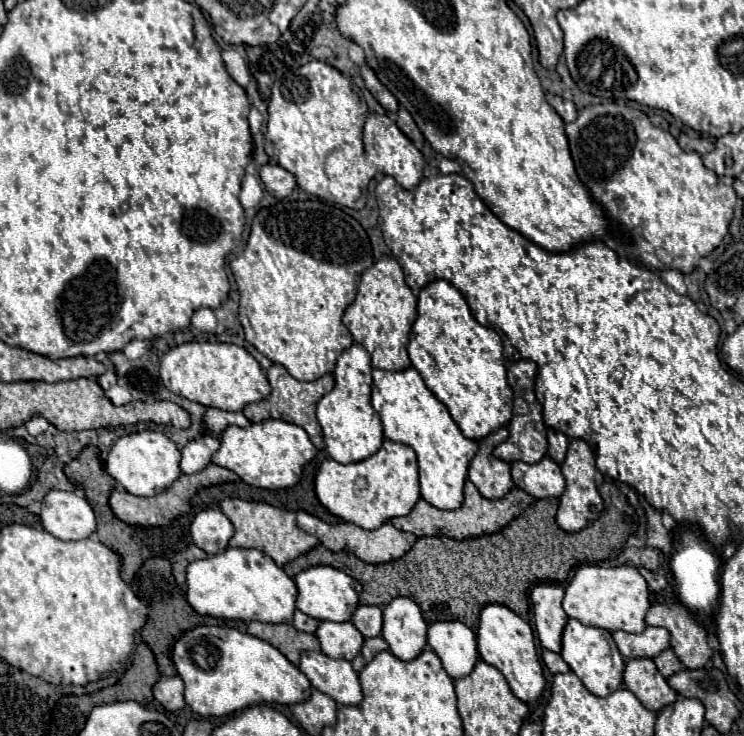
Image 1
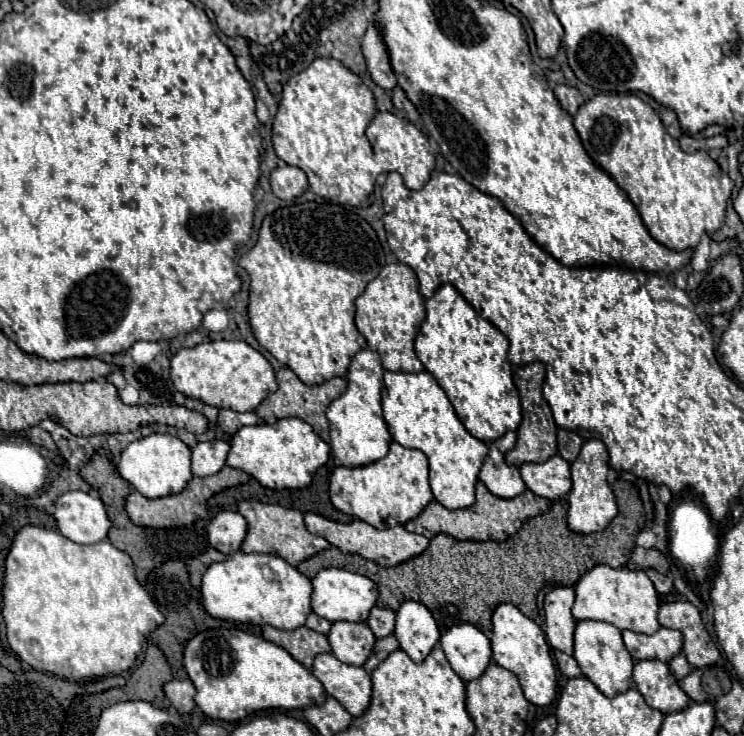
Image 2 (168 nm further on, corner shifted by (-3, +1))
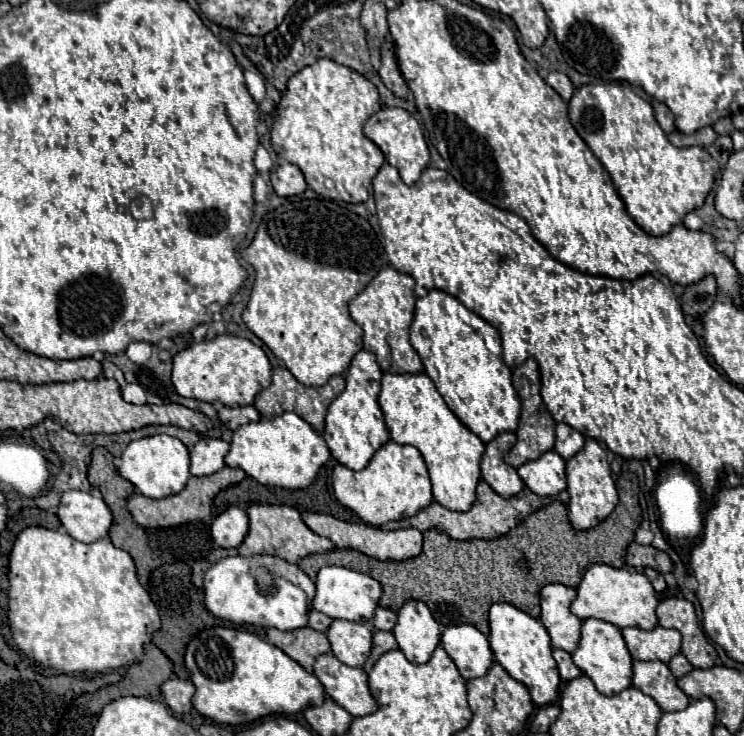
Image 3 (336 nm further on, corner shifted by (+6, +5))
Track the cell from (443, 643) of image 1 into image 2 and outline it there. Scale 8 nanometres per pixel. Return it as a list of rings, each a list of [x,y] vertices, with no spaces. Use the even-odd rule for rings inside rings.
[[[457,624],[449,628],[441,636],[441,648],[463,682],[479,678],[491,662],[489,638],[473,624]]]

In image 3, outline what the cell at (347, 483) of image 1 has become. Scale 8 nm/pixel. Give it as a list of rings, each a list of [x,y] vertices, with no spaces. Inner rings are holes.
[[[392,440],[384,444],[374,454],[370,464],[360,472],[348,470],[346,466],[338,464],[334,468],[332,486],[340,504],[352,508],[366,524],[372,526],[382,526],[384,522],[414,516],[434,500],[430,476],[422,454],[414,446],[402,446]]]

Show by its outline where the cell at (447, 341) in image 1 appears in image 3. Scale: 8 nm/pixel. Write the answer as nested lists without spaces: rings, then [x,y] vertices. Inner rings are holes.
[[[430,290],[424,298],[416,300],[410,342],[448,408],[484,444],[502,432],[514,432],[518,428],[522,404],[512,386],[512,372],[502,360],[500,334],[492,324],[470,312],[454,296],[442,290]]]

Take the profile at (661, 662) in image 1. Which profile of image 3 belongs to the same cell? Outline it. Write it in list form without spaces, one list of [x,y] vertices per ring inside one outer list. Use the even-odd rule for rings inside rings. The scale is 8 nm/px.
[[[676,654],[676,656],[668,662],[668,666],[670,666],[670,670],[672,670],[672,674],[674,674],[676,678],[682,678],[684,674],[688,674],[688,672],[692,670],[692,664],[686,660],[684,654]]]

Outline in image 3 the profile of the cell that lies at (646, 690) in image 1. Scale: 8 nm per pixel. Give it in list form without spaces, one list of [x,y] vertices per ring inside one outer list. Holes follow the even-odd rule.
[[[660,660],[634,662],[632,682],[638,690],[652,696],[664,712],[676,712],[690,704],[690,698],[678,688],[668,664]]]

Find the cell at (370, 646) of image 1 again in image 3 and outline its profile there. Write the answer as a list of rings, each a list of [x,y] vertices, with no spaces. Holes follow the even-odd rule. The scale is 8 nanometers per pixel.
[[[376,630],[376,632],[374,632],[374,646],[372,646],[372,654],[370,654],[370,658],[368,658],[366,666],[364,666],[364,670],[370,670],[370,668],[376,664],[376,660],[378,660],[384,652],[390,652],[390,650],[396,650],[396,648],[398,648],[398,642],[396,642],[396,638],[394,638],[392,632]]]

